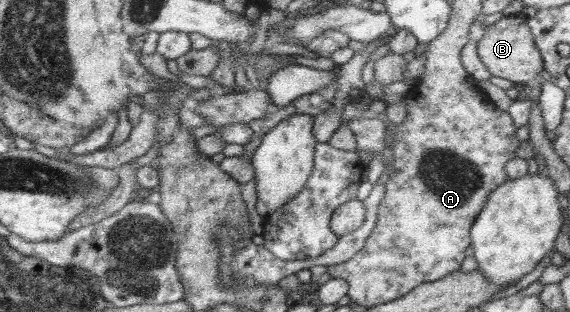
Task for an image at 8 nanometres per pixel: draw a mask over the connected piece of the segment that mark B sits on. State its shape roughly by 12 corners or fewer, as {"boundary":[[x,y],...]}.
{"boundary":[[527,17],[485,27],[478,55],[491,75],[529,84],[544,63]]}

